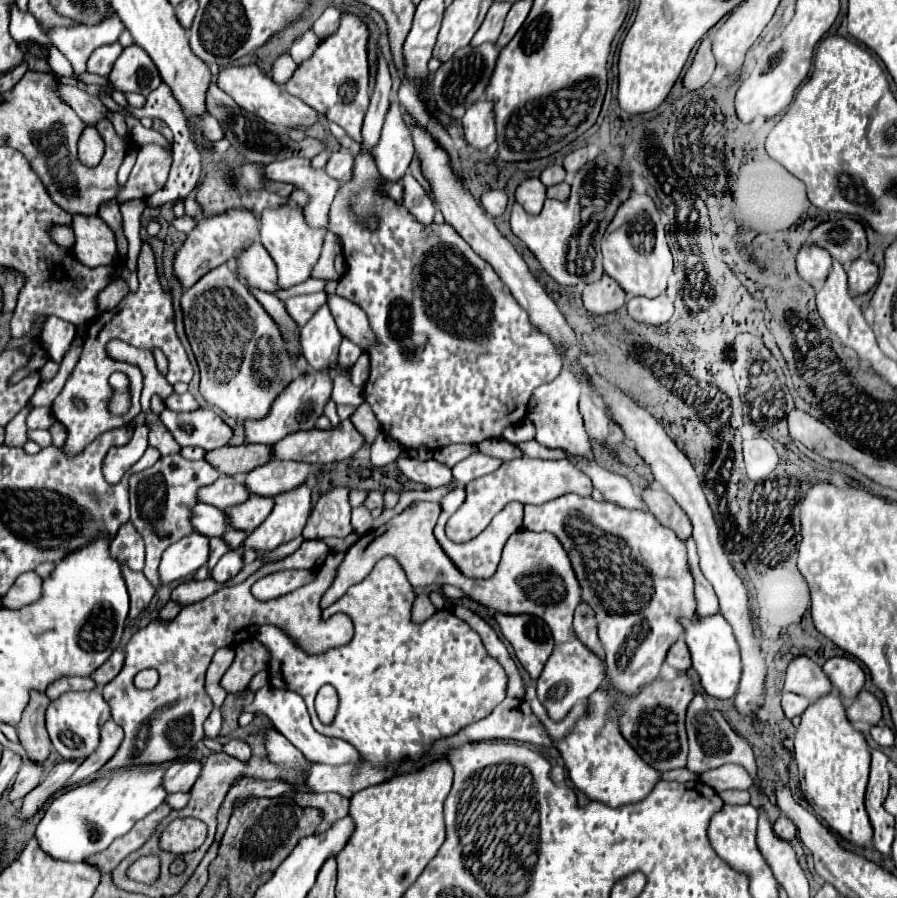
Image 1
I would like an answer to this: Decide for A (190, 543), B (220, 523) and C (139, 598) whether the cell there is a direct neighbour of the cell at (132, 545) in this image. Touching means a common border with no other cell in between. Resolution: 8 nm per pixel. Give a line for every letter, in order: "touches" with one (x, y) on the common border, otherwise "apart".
A: apart
B: apart
C: touches (131, 569)

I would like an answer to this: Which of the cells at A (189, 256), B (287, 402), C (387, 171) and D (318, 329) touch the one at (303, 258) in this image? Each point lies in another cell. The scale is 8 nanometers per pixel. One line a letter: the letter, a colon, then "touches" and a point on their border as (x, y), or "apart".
A: touches (259, 228)
B: apart
C: apart
D: apart

